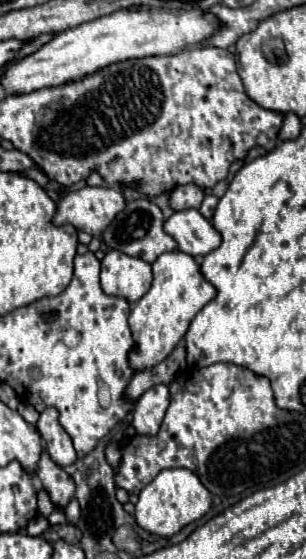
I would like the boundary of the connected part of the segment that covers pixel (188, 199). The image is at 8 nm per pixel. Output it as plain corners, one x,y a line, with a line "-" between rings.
178,185
170,191
170,207
174,211
198,209
204,199
204,191
198,185

